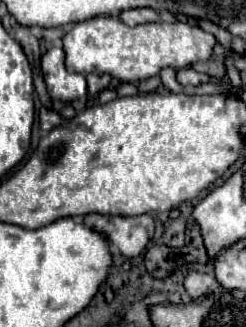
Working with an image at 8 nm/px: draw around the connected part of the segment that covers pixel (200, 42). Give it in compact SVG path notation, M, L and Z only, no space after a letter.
M95 17L75 23L63 37L65 65L71 73L109 73L123 83L135 83L159 75L163 67L183 69L195 61L207 61L213 53L215 37L201 27L189 27L187 23L145 23L129 27L117 17Z

